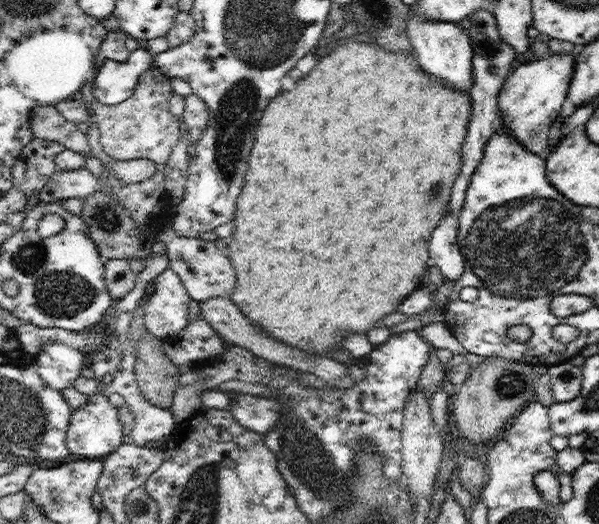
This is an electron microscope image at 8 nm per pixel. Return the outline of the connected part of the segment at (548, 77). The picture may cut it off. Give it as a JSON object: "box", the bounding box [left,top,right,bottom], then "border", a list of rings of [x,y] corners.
{"box":[498,51,576,154],"border":[[[576,51],[571,54],[549,54],[535,62],[521,64],[507,75],[498,94],[498,107],[505,127],[523,146],[532,153],[541,154],[548,150],[549,128],[557,116],[568,110],[568,86],[575,70]]]}

